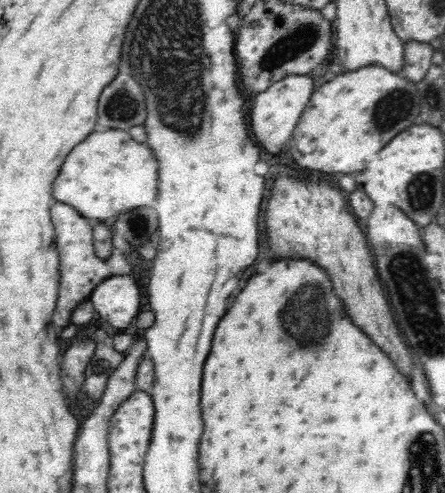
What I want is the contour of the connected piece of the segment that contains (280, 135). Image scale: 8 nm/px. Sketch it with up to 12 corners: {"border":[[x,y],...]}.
{"border":[[294,72],[257,93],[249,118],[263,148],[290,142],[315,90]]}

